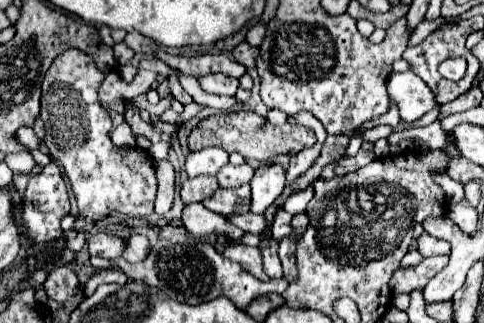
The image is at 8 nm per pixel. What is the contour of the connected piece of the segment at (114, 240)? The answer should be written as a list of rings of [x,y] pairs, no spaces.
[[[96,233],[96,235],[90,235],[88,249],[90,249],[90,255],[98,255],[110,261],[120,259],[126,249],[126,239],[110,233]]]

